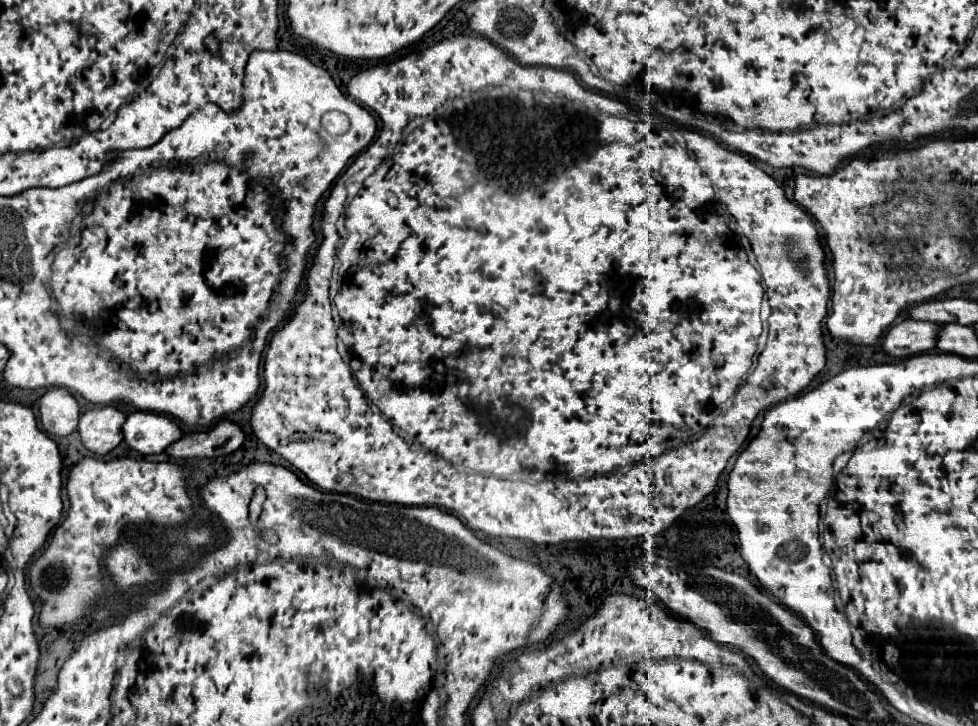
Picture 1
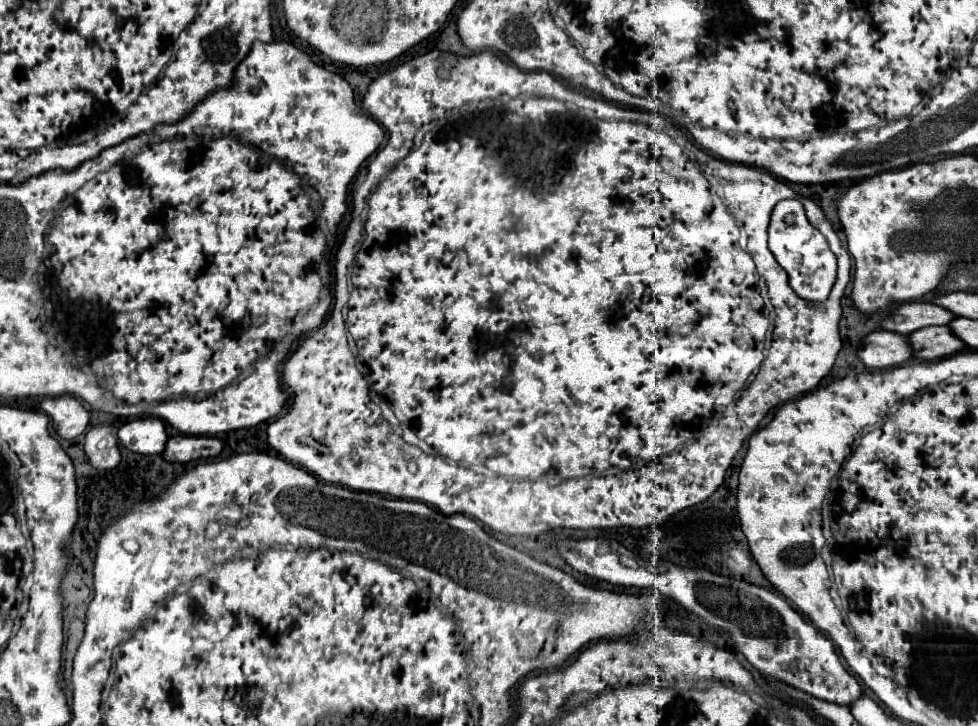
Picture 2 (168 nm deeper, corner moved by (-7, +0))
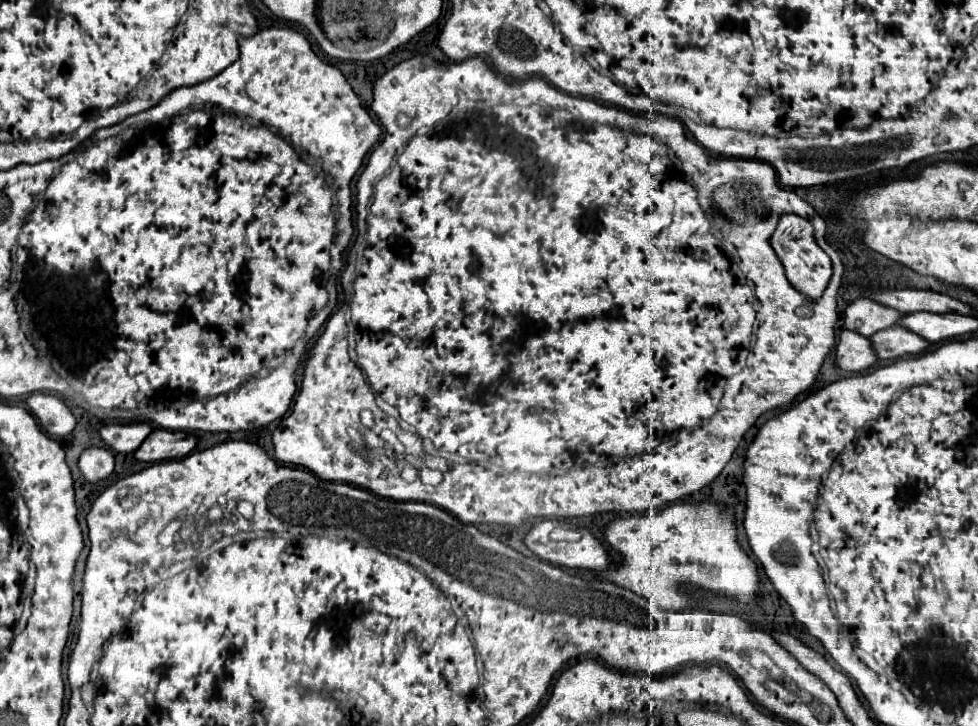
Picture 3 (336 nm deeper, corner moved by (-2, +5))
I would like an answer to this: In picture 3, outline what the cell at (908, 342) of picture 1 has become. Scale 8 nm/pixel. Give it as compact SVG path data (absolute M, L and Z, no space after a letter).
M843 330L837 346L837 364L847 372L865 372L877 364L877 352L871 338L853 330Z

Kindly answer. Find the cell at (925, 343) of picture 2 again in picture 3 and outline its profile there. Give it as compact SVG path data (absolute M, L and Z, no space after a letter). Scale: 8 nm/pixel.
M899 326L881 330L881 332L873 334L871 340L875 344L879 360L893 360L893 358L901 358L907 354L921 354L933 346L933 344L929 344L929 340L921 338L919 334L913 334Z

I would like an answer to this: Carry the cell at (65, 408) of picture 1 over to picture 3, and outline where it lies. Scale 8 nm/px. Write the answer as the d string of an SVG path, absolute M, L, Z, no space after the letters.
M31 394L27 400L33 414L39 418L41 426L47 430L47 434L55 438L65 438L73 432L77 420L71 412L71 408L55 394Z

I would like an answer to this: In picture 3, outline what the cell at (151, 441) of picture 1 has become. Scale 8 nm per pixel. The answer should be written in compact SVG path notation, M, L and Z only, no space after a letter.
M131 422L131 424L107 424L99 430L99 434L113 450L129 454L143 444L143 440L151 434L151 430L153 428L147 422Z

